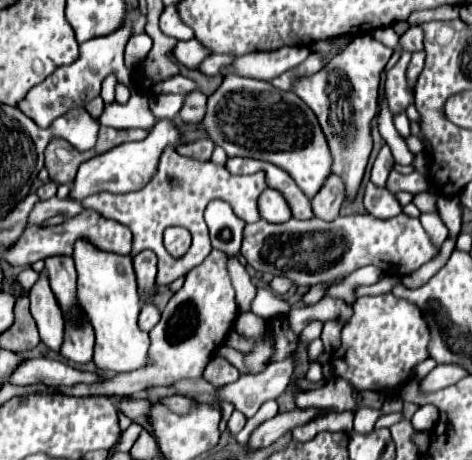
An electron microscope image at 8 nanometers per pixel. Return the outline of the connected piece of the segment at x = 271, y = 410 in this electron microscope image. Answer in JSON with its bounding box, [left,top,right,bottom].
[236,400,279,444]

